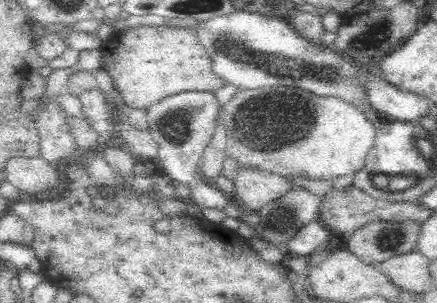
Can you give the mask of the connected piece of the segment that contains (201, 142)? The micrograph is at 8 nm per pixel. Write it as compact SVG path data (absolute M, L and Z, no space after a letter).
M216 90L176 93L148 107L147 127L152 139L159 144L158 169L166 179L185 183L188 177L196 177L199 159L213 141L222 111L223 103Z

